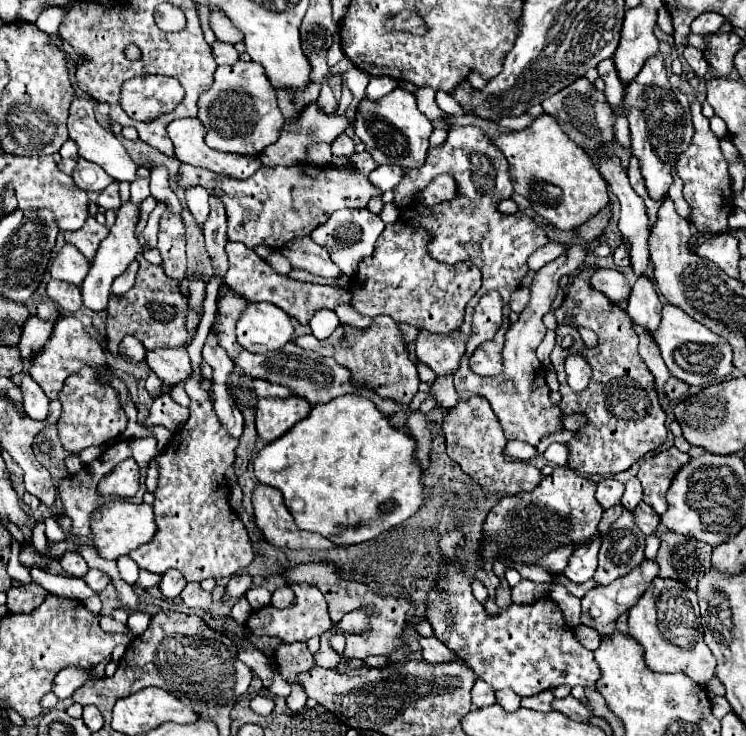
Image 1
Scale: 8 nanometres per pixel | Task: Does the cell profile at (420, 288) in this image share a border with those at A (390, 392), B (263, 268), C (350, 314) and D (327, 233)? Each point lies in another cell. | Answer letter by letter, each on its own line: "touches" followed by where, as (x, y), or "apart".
A: touches (388, 316)
B: touches (351, 295)
C: touches (360, 312)
D: touches (370, 253)

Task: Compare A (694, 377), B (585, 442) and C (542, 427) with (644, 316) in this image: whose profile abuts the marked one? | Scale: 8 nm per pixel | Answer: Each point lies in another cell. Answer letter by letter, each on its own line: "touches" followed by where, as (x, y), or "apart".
A: touches (660, 318)
B: touches (629, 316)
C: apart

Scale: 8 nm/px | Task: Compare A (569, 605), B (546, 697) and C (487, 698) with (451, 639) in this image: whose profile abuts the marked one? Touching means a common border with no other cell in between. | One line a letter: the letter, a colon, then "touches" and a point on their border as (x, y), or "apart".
A: touches (561, 612)
B: touches (536, 694)
C: touches (486, 682)

